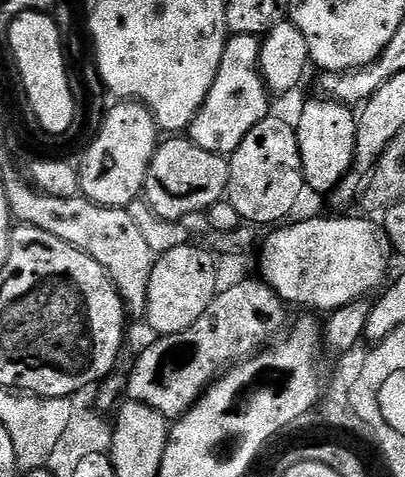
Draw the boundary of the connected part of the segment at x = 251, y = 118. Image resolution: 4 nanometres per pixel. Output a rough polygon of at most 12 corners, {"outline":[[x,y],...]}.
{"outline":[[259,36],[227,38],[188,128],[229,157],[271,114]]}

